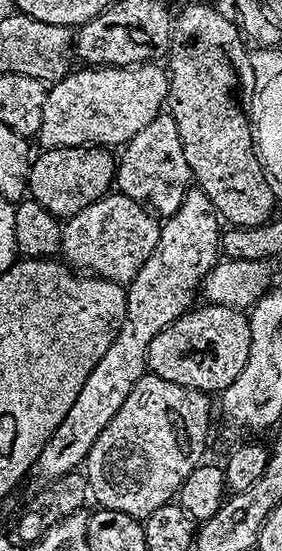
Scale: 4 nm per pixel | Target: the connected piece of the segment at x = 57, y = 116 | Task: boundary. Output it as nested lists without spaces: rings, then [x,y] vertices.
[[[159,63],[123,66],[84,66],[55,81],[47,89],[42,106],[39,147],[83,148],[123,146],[142,126],[161,115],[168,99],[169,73]]]

